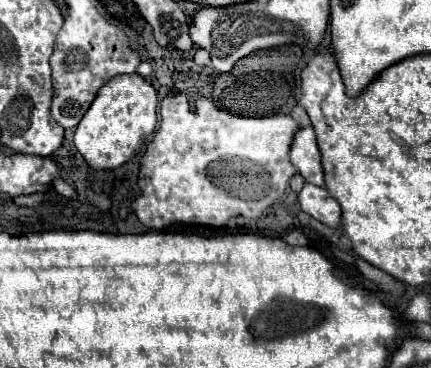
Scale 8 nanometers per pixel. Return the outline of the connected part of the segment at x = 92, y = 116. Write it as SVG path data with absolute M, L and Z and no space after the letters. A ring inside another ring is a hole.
M140 74L114 76L112 80L108 80L108 84L104 84L104 88L100 88L92 106L76 126L74 144L92 168L114 170L128 162L138 152L140 144L144 144L144 140L152 136L158 120L156 108L156 88Z

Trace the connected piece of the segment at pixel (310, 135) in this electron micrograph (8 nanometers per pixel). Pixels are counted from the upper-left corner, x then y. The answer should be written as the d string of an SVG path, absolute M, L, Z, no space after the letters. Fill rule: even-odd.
M302 126L294 134L294 140L290 146L290 160L306 182L312 182L316 186L324 186L320 152L316 146L314 130L310 126Z

